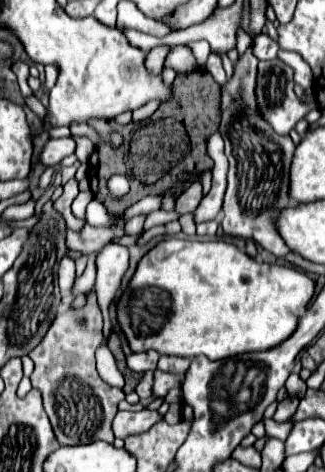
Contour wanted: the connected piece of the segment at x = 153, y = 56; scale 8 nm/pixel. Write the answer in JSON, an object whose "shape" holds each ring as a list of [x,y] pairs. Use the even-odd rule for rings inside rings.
{"shape":[[[155,47],[155,49],[151,49],[151,51],[147,53],[145,65],[147,65],[147,69],[149,69],[153,75],[157,75],[157,73],[163,71],[163,61],[165,61],[165,55],[167,55],[167,53],[169,53],[169,47]]]}

